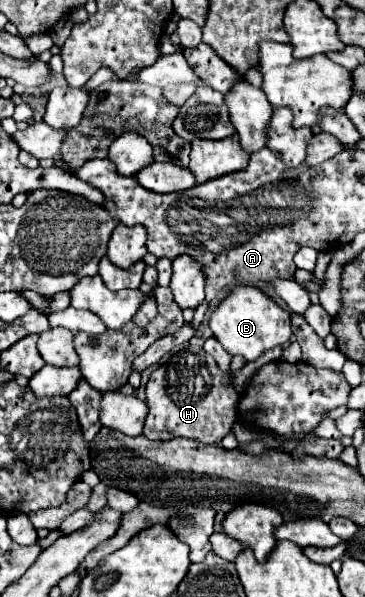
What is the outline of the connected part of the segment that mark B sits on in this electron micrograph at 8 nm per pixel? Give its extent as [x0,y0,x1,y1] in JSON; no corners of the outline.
[209,285,291,361]

